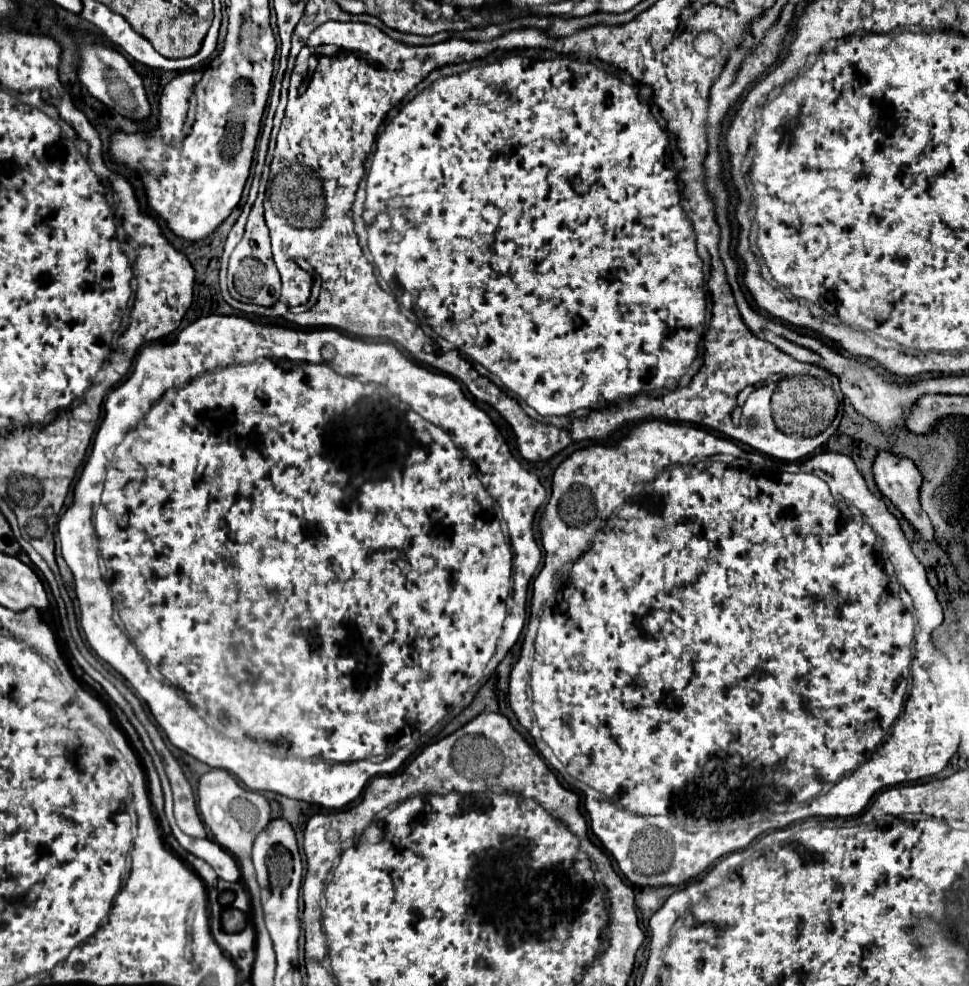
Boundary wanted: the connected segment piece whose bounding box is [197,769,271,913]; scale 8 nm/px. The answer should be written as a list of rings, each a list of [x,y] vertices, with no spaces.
[[[211,769],[209,773],[205,773],[199,779],[197,793],[199,793],[197,795],[198,810],[205,825],[211,829],[215,841],[239,859],[241,881],[245,883],[245,887],[249,889],[249,895],[251,895],[251,911],[259,913],[261,911],[259,885],[255,881],[255,871],[253,871],[253,863],[251,863],[251,845],[253,845],[255,837],[263,831],[263,827],[267,827],[267,823],[271,821],[269,801],[261,793],[239,787],[239,783],[233,779],[233,775],[223,769]]]

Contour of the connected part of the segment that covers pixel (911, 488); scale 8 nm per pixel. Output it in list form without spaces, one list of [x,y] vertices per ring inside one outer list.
[[[879,453],[877,459],[875,459],[875,465],[873,465],[873,475],[875,475],[875,483],[879,487],[879,491],[883,493],[883,497],[887,497],[901,513],[903,517],[911,523],[911,527],[927,541],[927,543],[933,543],[935,541],[935,531],[933,531],[933,525],[927,517],[927,513],[921,509],[919,505],[919,489],[921,489],[921,473],[919,469],[915,467],[913,461],[905,459],[905,457],[897,457],[893,453]]]

